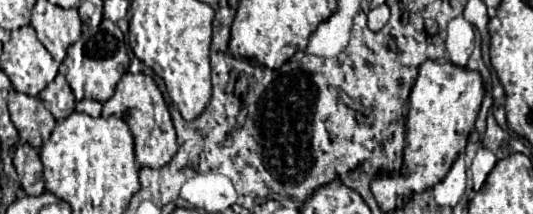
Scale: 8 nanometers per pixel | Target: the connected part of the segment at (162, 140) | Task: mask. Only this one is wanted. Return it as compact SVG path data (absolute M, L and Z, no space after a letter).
M126 73L120 83L116 85L116 93L110 101L104 103L102 115L116 115L124 119L134 135L134 145L136 145L136 161L142 167L164 167L178 151L176 143L176 129L172 125L170 111L166 107L166 101L156 85L156 81L144 73Z

